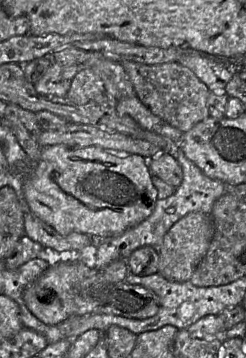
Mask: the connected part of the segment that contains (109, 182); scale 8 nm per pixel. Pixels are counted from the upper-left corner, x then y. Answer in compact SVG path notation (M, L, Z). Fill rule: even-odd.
M99 146L43 147L40 160L25 179L23 192L30 212L58 233L77 232L94 239L115 236L137 225L151 214L157 201L146 158Z

